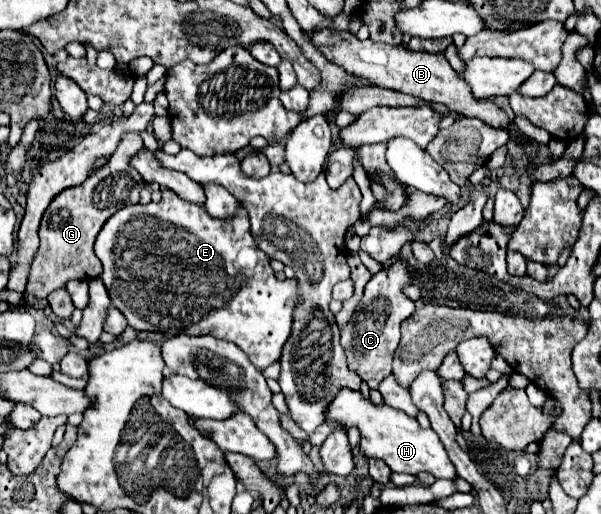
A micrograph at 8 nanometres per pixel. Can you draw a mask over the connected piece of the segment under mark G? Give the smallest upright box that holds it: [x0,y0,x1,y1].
[26,160,144,298]

